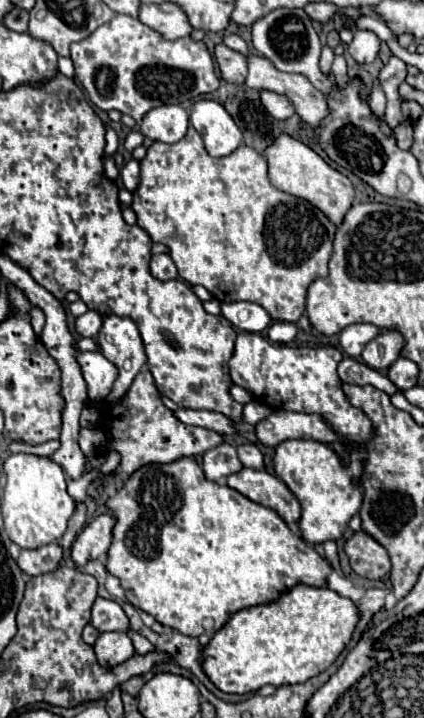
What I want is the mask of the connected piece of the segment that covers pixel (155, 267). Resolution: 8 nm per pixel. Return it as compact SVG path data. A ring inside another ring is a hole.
M167 253L153 255L149 269L151 269L151 275L153 275L155 279L161 279L161 281L177 279L177 267L175 267L173 259L171 259Z

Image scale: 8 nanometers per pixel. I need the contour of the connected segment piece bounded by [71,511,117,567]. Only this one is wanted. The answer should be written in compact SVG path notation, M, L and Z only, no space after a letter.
M107 511L83 527L83 531L77 535L71 547L71 557L77 567L85 565L91 559L101 557L109 549L111 539L113 539L115 521L117 521L115 515Z

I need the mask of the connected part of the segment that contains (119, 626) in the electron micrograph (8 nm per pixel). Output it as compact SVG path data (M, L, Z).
M97 597L91 609L91 625L103 633L105 631L127 631L129 619L117 601Z

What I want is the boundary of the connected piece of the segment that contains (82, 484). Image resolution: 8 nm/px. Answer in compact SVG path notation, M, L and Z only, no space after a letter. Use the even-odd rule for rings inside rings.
M91 471L91 473L85 473L83 477L67 483L69 495L75 499L75 503L83 503L83 501L87 499L87 487L89 487L89 483L95 481L95 479L97 479L97 471Z

